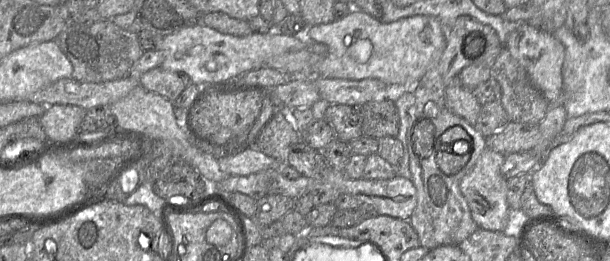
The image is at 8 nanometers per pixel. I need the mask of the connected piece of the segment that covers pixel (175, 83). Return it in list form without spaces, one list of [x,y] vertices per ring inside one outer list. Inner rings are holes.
[[[158,66],[140,75],[139,84],[173,102],[190,84],[190,79],[185,74],[166,71]]]

